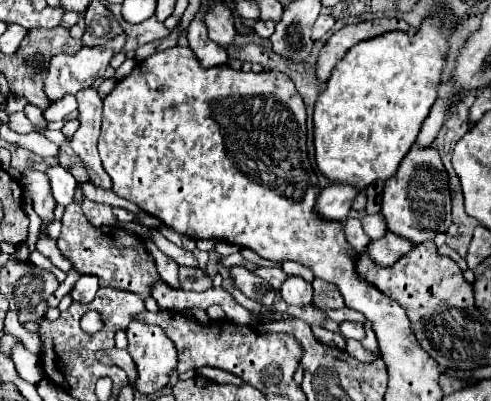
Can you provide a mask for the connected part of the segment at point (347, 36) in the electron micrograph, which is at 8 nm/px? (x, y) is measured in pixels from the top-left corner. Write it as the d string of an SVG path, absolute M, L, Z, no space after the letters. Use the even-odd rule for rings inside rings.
M379 19L379 21L363 21L357 25L347 25L333 33L327 43L321 47L317 65L315 65L315 75L319 83L325 83L331 75L331 69L335 67L337 61L343 59L343 55L357 43L373 39L377 35L389 33L389 31L409 31L409 25L403 19Z

